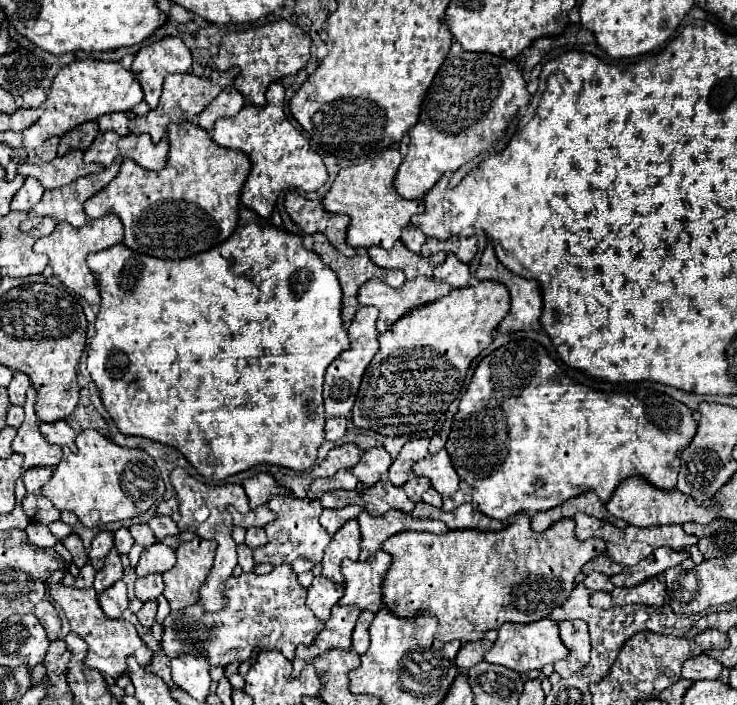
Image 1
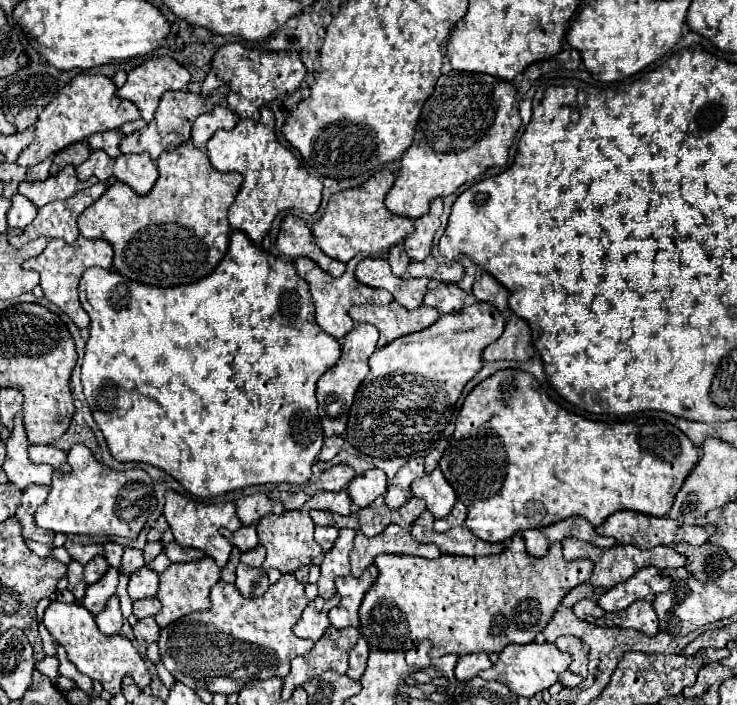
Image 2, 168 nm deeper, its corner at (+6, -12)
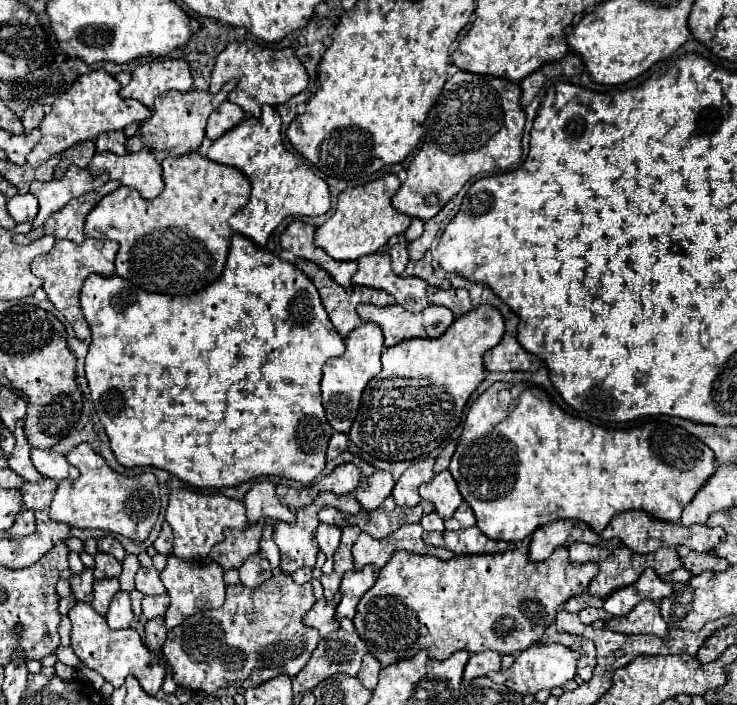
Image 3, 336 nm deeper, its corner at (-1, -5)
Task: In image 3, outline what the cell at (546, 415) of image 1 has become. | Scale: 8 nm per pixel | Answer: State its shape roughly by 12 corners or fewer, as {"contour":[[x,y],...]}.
{"contour":[[540,387],[470,405],[450,471],[486,537],[676,523],[714,453]]}

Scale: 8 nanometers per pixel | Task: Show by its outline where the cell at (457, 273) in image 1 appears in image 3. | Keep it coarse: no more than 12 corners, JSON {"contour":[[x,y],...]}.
{"contour":[[426,289],[430,303],[448,307],[456,317],[472,309],[466,289]]}

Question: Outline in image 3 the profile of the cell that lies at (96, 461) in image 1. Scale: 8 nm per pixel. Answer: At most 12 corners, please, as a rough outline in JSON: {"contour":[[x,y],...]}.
{"contour":[[80,443],[50,519],[144,541],[160,513],[158,479],[124,477]]}

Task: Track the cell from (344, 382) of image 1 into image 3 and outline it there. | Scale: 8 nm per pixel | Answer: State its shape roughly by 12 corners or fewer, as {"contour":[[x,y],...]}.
{"contour":[[362,323],[322,369],[328,423],[350,431],[380,373],[382,329]]}

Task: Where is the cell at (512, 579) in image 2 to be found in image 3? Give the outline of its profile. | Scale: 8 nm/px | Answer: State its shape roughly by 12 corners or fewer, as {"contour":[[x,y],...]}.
{"contour":[[394,553],[354,625],[390,665],[520,653],[596,563]]}

